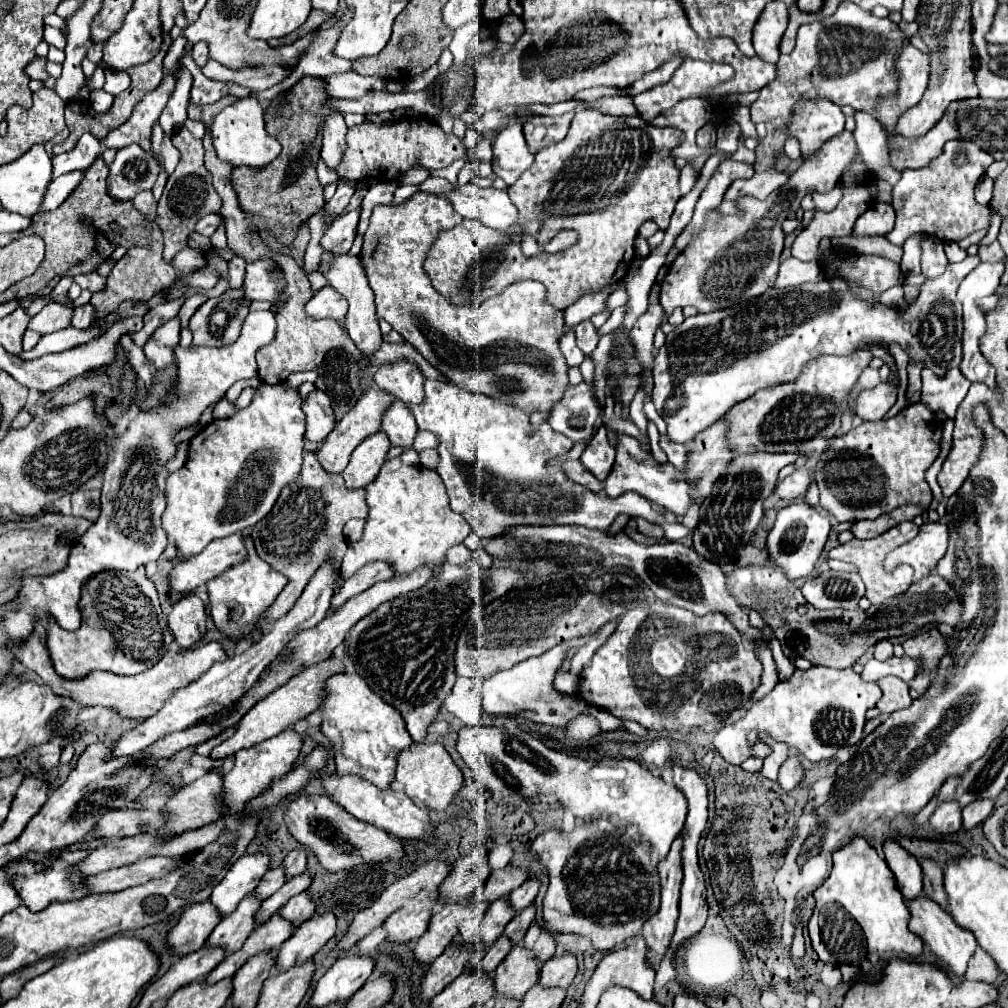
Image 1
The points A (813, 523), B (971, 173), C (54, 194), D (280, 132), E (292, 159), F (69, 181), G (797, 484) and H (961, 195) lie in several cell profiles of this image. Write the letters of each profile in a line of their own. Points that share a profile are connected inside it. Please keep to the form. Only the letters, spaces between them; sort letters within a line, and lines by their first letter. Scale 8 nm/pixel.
A
B H
C F
D E
G

